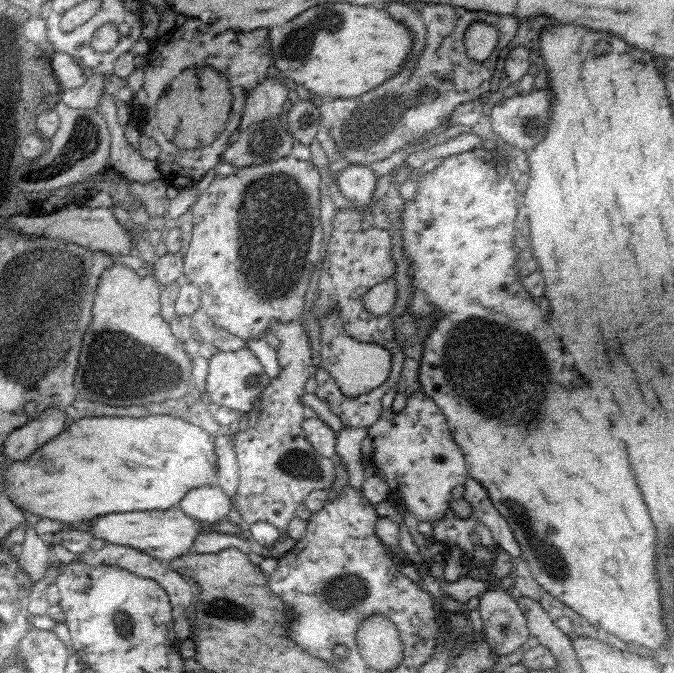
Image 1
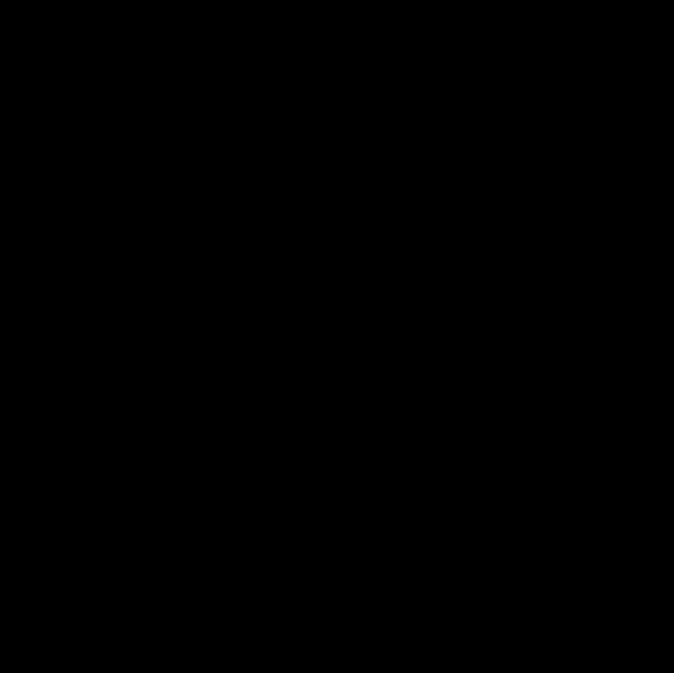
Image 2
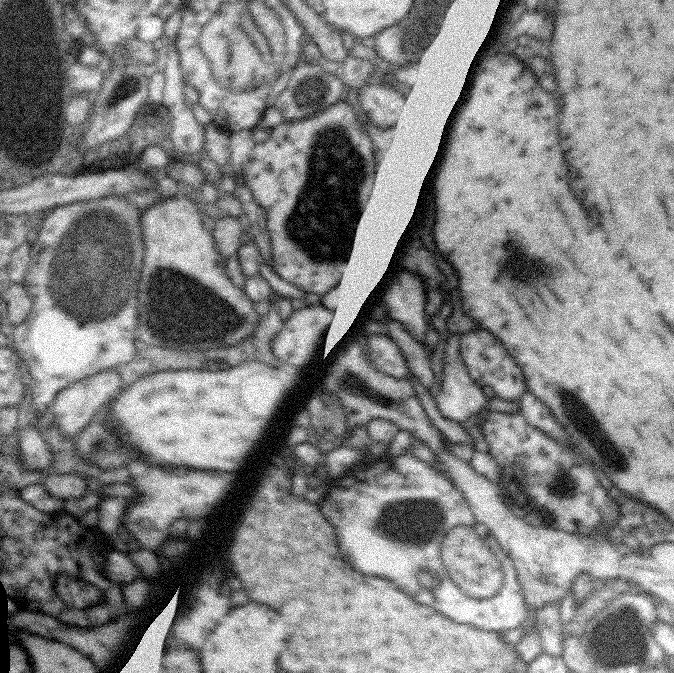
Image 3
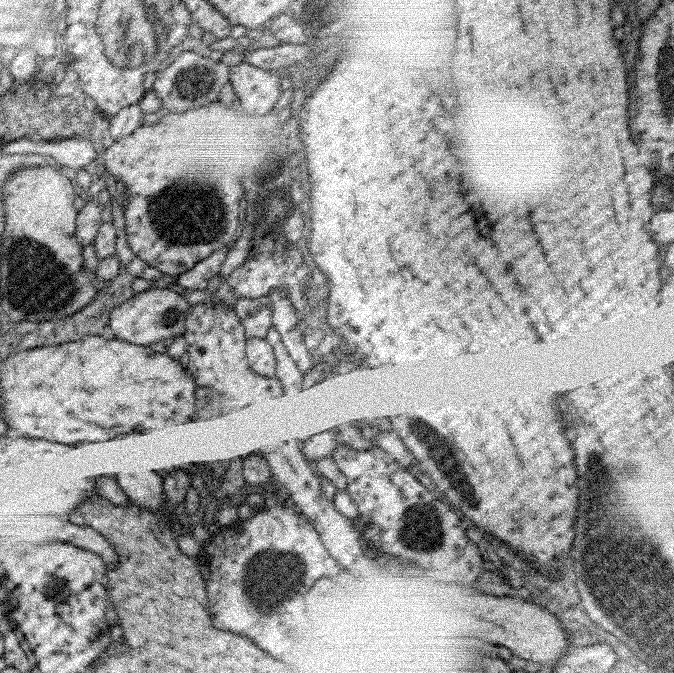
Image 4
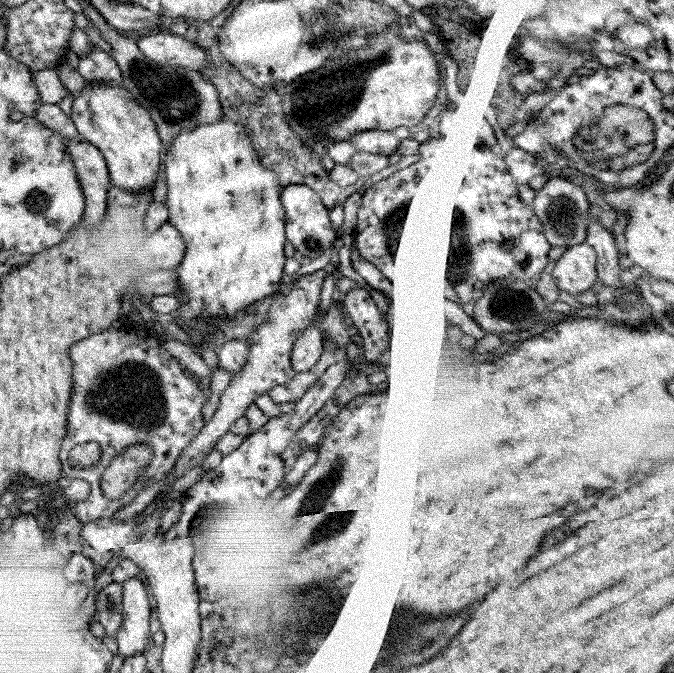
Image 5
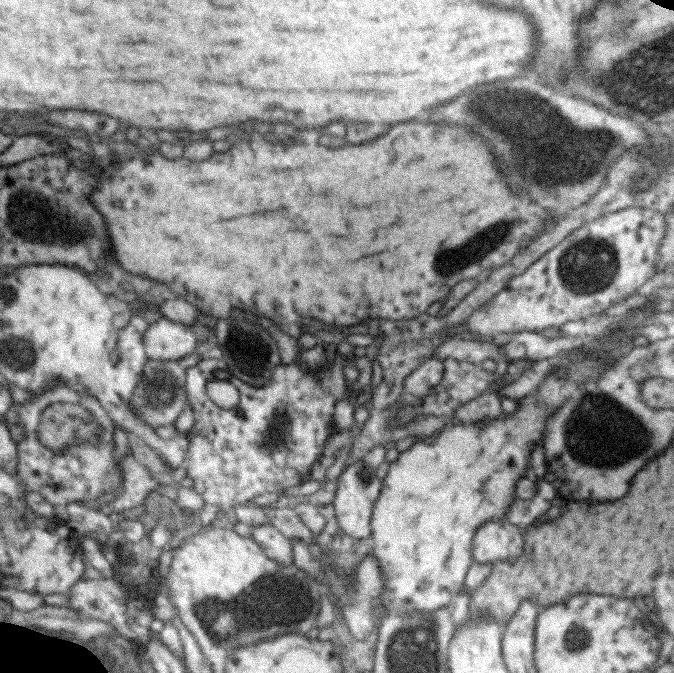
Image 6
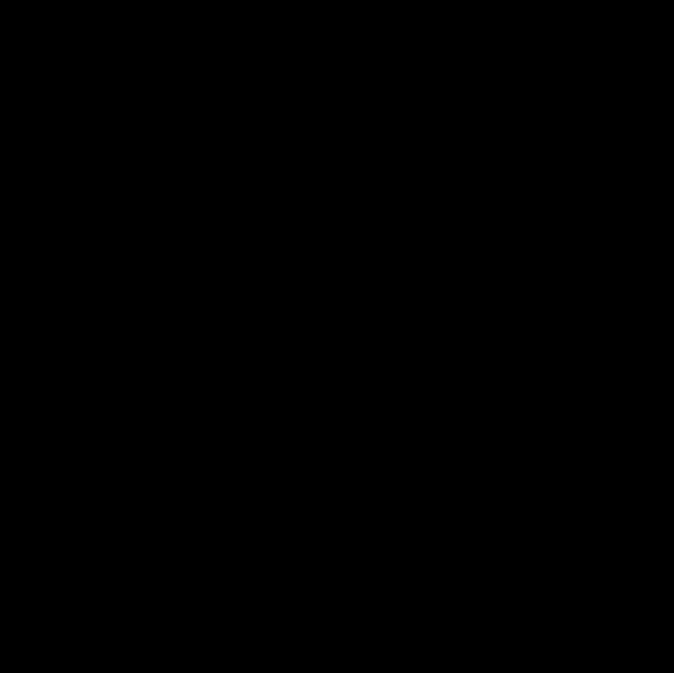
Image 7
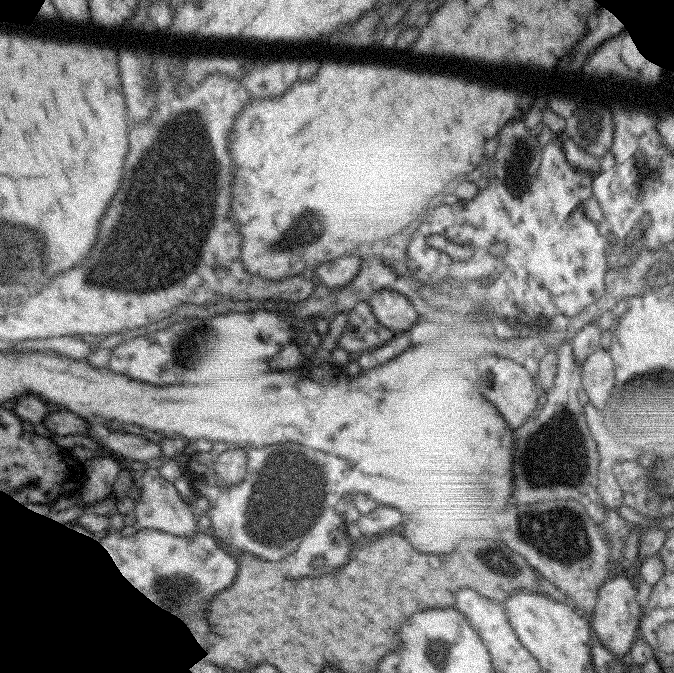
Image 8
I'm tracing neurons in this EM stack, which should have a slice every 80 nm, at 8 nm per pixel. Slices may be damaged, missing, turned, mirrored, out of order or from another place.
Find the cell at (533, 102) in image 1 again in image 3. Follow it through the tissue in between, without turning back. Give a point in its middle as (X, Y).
(538, 25)

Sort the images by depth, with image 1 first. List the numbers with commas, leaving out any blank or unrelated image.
1, 3, 4, 5, 6, 8

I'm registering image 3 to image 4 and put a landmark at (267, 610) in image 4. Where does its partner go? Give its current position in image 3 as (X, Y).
(396, 554)

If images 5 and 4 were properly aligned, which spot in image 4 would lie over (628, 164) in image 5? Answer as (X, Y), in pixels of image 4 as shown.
(161, 13)

